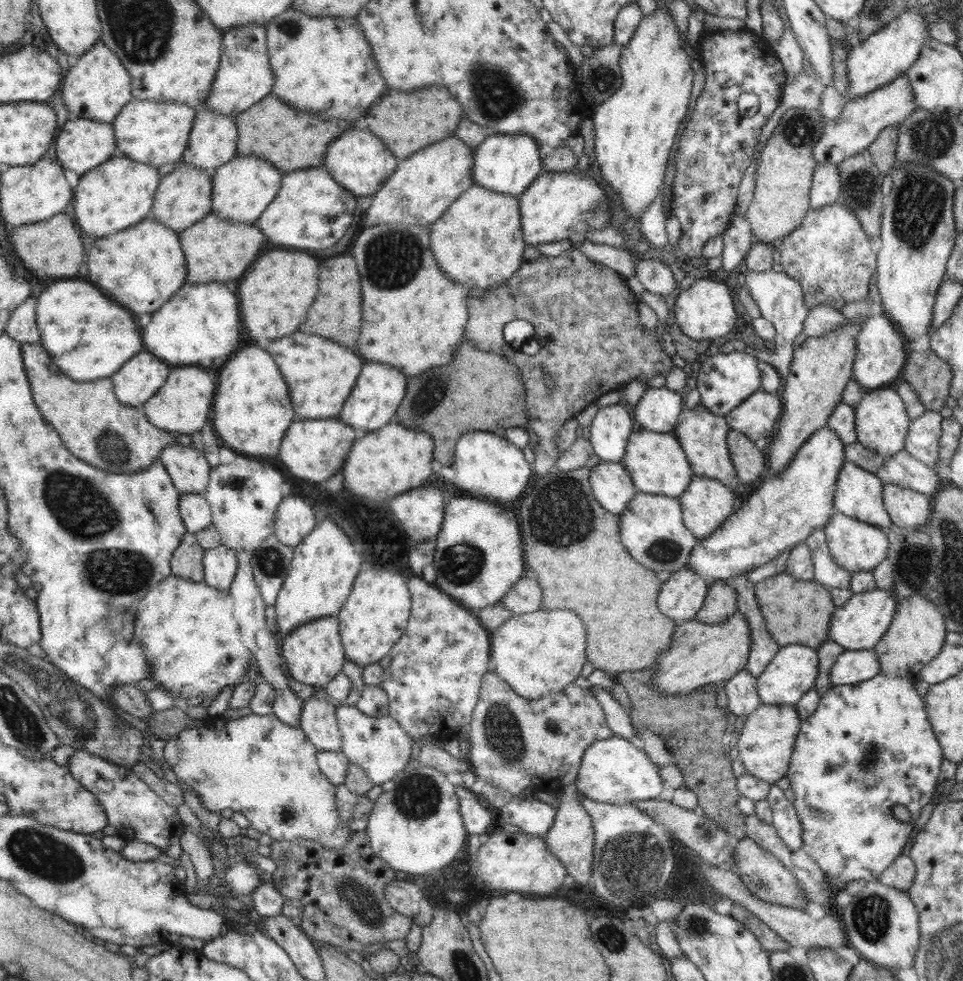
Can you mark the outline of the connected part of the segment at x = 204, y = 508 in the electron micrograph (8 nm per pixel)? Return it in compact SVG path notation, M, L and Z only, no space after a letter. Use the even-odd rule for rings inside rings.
M202 492L182 495L179 500L179 513L190 533L200 532L212 524L211 508Z

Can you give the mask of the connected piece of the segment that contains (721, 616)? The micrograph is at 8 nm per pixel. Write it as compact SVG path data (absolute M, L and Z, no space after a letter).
M715 581L709 585L706 600L694 620L703 624L724 623L737 610L737 592L731 582Z

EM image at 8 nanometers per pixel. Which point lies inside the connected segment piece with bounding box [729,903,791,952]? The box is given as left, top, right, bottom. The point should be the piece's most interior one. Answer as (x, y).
(766, 936)

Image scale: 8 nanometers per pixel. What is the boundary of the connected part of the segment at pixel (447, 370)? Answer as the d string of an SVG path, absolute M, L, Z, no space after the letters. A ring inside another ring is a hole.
M467 339L461 342L453 358L448 366L431 368L422 375L410 377L405 390L406 396L397 408L395 417L398 418L398 424L406 428L417 428L431 436L434 441L433 460L438 460L443 466L453 462L457 440L464 433L472 431L503 433L507 428L525 427L527 423L525 388L521 382L520 371L515 364L503 356L485 352Z

